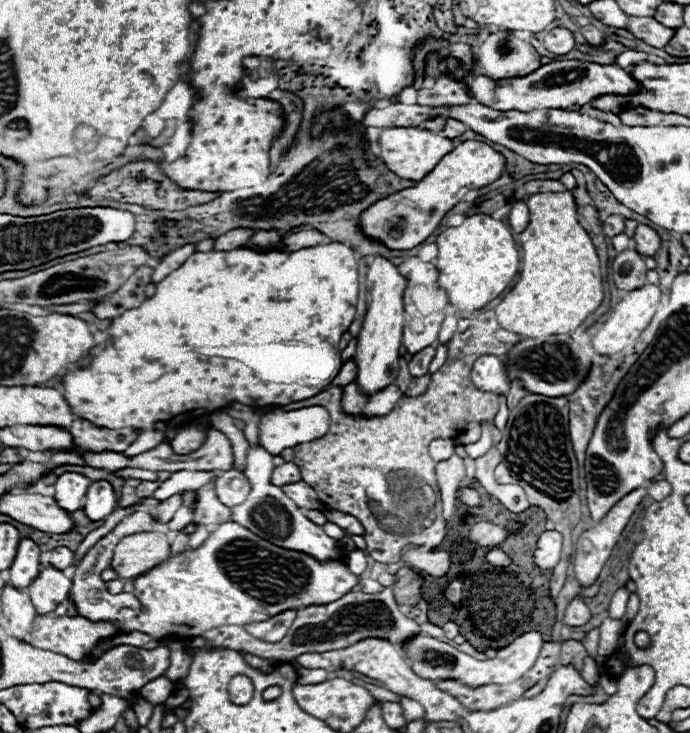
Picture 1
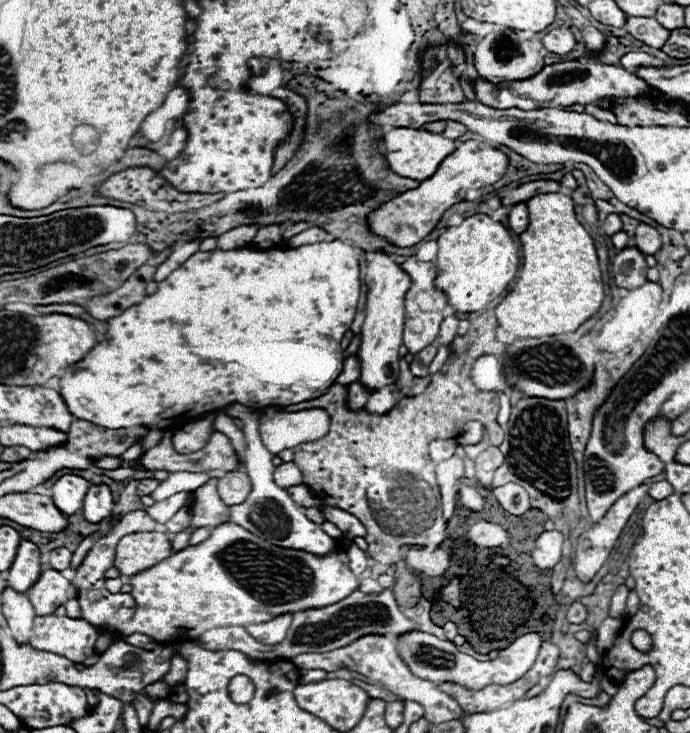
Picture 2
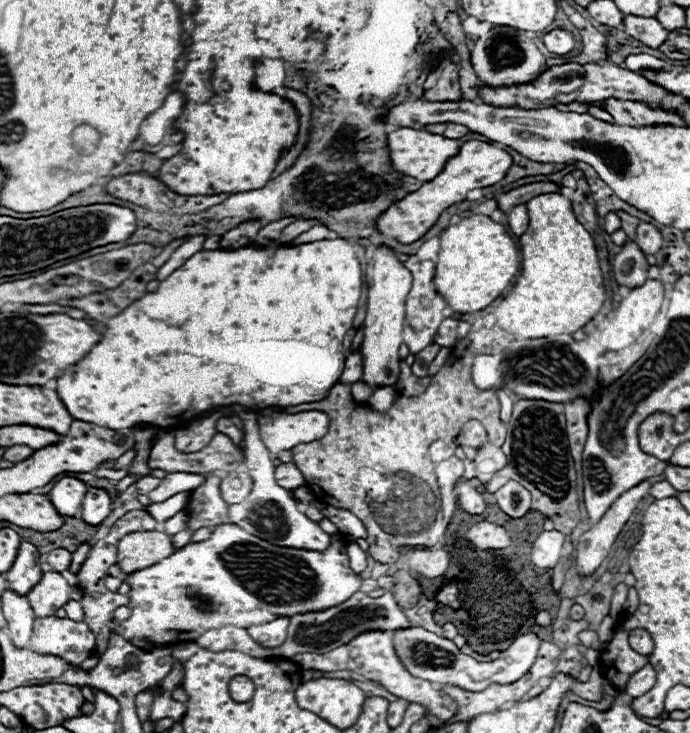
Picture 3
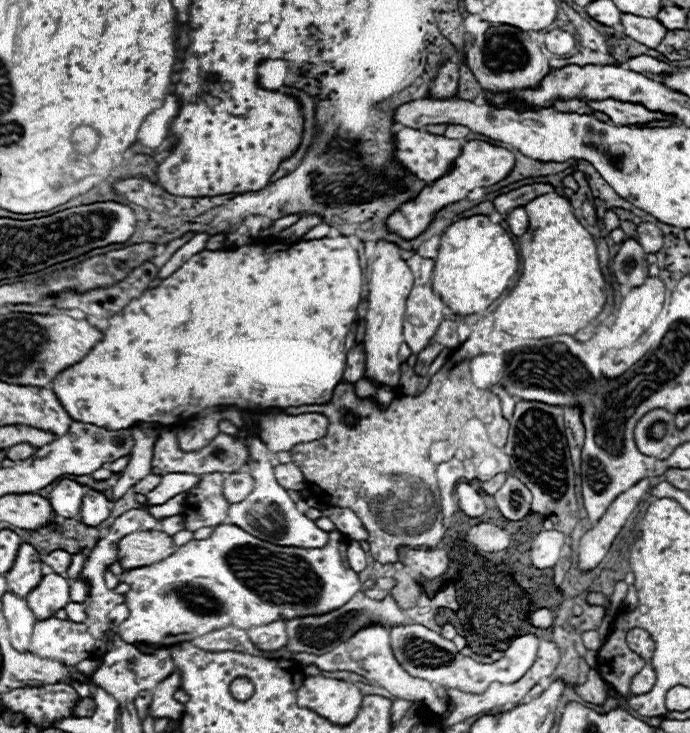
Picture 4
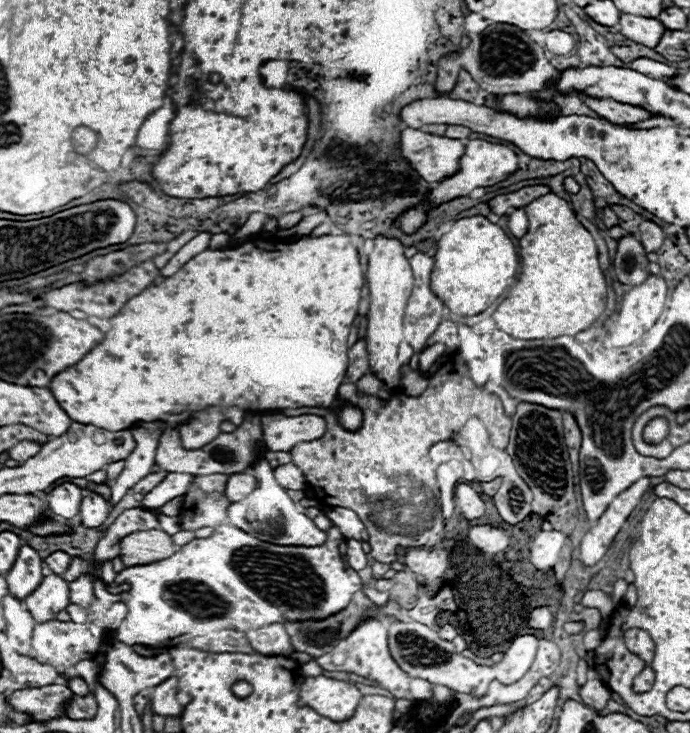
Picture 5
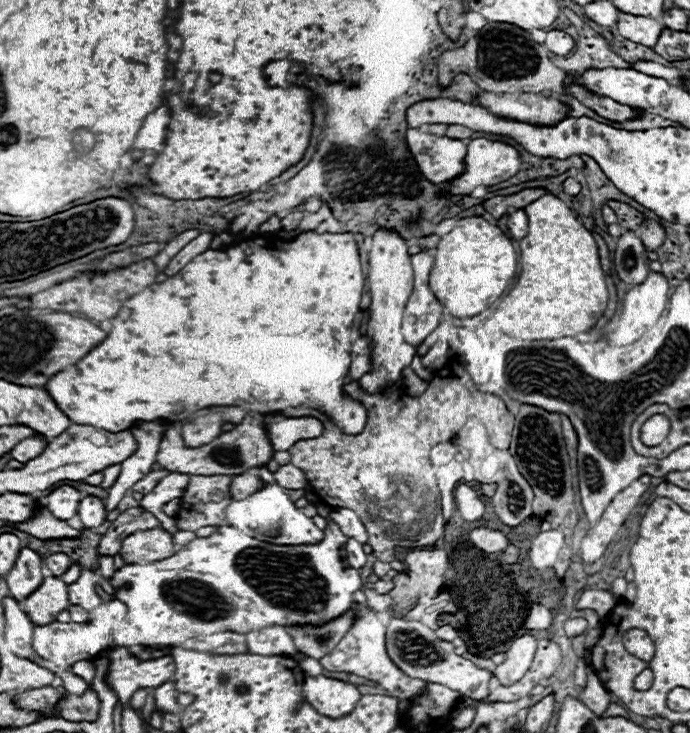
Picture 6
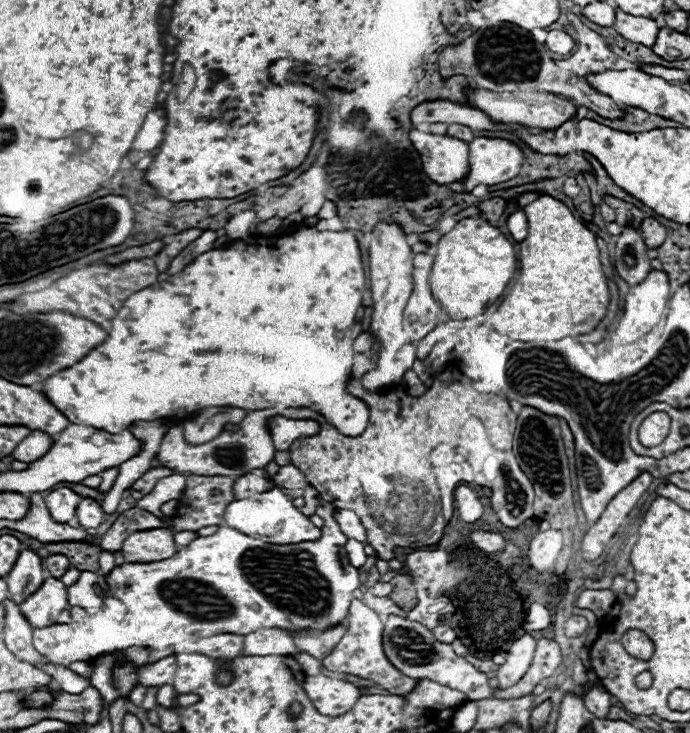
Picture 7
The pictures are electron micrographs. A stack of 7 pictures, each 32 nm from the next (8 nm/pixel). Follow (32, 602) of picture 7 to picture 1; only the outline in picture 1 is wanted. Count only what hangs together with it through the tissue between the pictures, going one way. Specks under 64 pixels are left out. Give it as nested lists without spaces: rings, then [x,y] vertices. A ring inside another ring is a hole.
[[[48,566],[42,568],[40,574],[34,578],[34,582],[28,586],[28,594],[36,606],[36,612],[48,614],[68,598],[70,588],[72,580],[66,578],[62,570],[54,570],[54,566]]]

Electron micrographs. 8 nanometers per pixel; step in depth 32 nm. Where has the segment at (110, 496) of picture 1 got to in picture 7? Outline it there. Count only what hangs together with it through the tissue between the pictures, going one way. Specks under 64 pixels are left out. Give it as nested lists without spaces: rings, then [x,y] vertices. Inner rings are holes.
[[[84,498],[78,504],[76,516],[78,516],[78,522],[82,528],[98,528],[104,520],[104,510],[102,510],[100,502],[96,502],[94,498]]]

